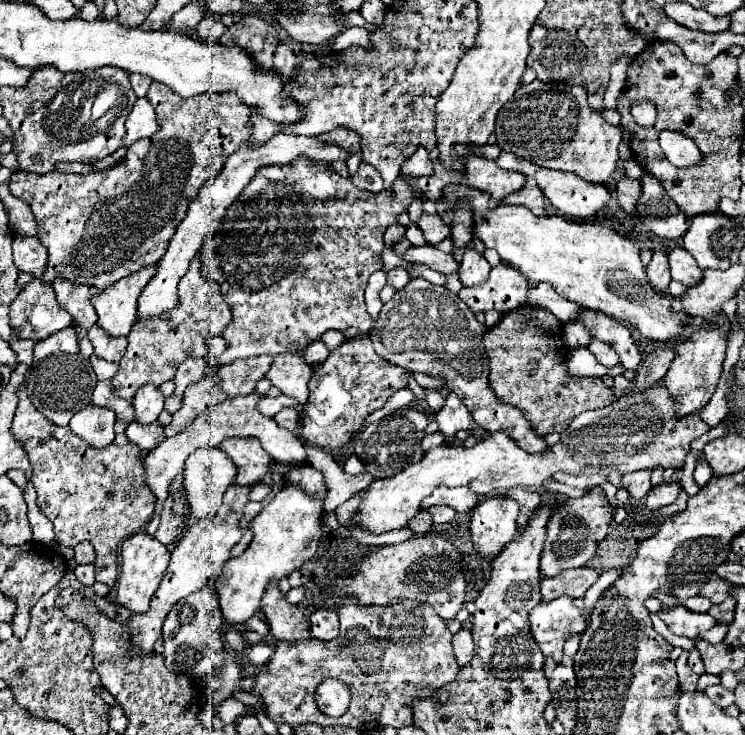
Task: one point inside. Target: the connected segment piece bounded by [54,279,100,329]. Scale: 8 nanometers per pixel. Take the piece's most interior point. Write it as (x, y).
(76, 298)

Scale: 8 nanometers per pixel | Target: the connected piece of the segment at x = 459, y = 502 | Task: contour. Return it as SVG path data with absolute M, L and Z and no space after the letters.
M440 485L432 491L430 497L426 497L420 503L420 509L428 509L428 507L434 507L434 505L446 505L446 507L452 507L454 511L458 511L458 513L468 513L468 511L474 509L476 501L478 501L478 497L467 487Z

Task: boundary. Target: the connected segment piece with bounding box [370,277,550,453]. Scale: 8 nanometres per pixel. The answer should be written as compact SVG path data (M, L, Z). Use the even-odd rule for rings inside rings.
M422 277L410 279L408 285L397 291L392 301L388 301L380 311L376 327L370 333L376 353L408 371L420 371L424 375L444 379L444 385L438 389L442 397L448 397L450 391L456 393L456 397L460 397L472 413L476 425L486 433L504 431L526 453L550 449L544 437L536 435L532 423L520 413L520 409L494 397L488 385L488 361L482 347L486 327L476 321L476 315L458 298L456 294L454 297L440 295L436 285Z

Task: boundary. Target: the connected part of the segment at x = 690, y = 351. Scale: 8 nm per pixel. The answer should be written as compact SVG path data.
M702 329L696 335L692 335L692 339L676 345L678 357L674 357L668 373L662 379L666 389L670 391L672 401L676 403L676 417L686 417L708 405L722 373L726 343L728 343L726 333L718 329Z

